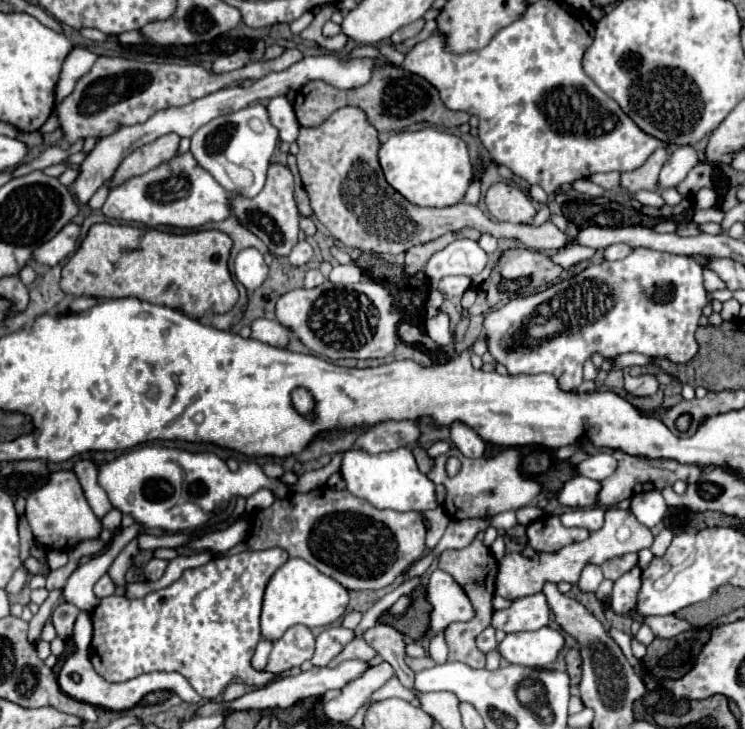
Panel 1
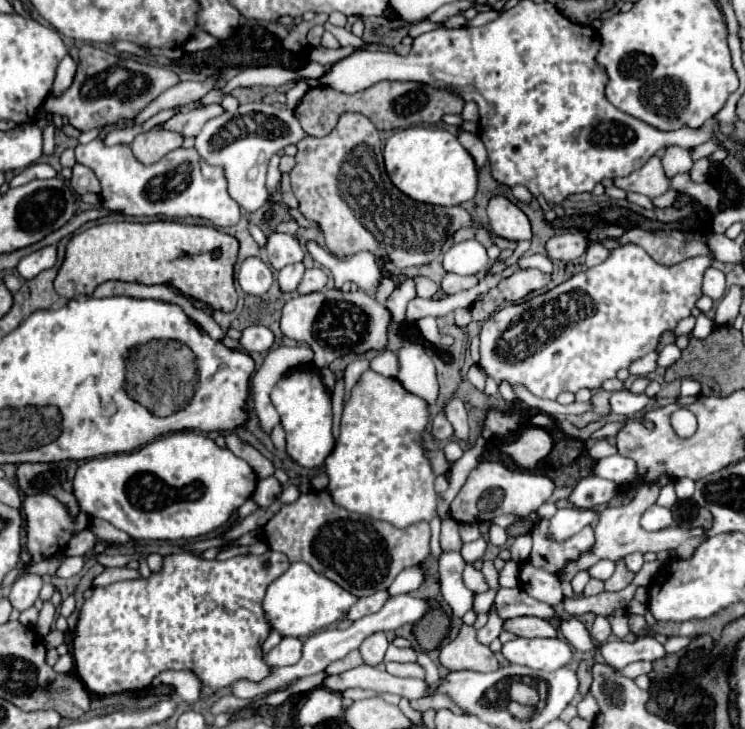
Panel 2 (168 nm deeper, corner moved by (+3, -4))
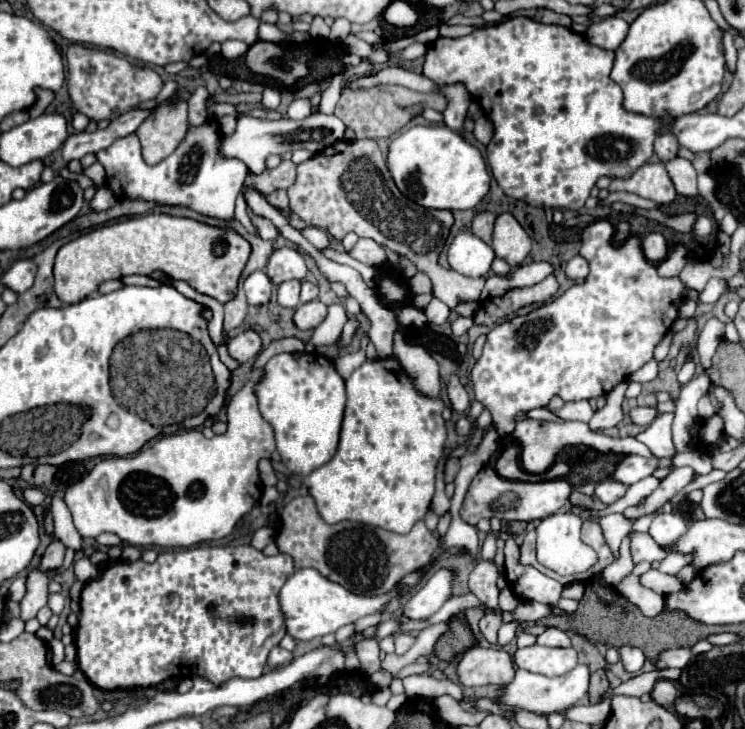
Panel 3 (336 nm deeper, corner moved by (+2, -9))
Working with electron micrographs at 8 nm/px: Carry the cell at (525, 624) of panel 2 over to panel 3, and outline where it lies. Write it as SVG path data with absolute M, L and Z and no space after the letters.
M548 628L544 634L540 634L538 636L538 644L542 644L542 646L570 646L570 636L564 632L564 630L560 630L560 628Z

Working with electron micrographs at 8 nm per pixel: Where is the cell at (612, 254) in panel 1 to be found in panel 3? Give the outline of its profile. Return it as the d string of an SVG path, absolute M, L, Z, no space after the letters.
M577 255L565 267L565 274L571 280L584 280L588 276L588 262Z

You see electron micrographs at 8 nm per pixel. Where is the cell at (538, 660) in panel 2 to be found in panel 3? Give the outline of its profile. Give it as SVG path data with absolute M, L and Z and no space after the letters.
M532 644L522 650L516 650L514 664L518 668L544 676L562 676L570 672L578 662L574 648L546 648L540 644Z

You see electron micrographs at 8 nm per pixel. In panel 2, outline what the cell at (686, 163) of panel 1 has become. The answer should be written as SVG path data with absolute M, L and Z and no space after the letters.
M667 147L661 161L663 161L663 171L665 171L667 179L673 179L679 173L689 173L693 167L691 153L683 147Z

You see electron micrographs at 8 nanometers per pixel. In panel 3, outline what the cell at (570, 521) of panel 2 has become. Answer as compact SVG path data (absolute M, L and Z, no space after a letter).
M556 512L536 526L536 548L538 548L538 562L546 568L552 568L558 574L578 574L586 572L590 566L596 564L598 556L580 540L580 526L582 520L570 512Z

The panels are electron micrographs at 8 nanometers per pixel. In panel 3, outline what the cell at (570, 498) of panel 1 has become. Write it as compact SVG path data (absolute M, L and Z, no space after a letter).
M604 480L604 482L598 484L598 488L596 488L594 494L596 494L604 504L612 504L612 502L620 500L620 498L626 494L626 490L628 490L626 484L618 484L616 480Z

